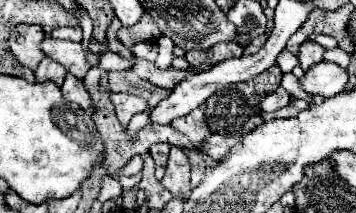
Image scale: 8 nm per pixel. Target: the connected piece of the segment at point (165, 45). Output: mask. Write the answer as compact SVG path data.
M160 37L158 39L158 59L156 59L156 68L157 70L164 70L172 65L172 60L174 59L173 49L175 45L168 39L168 37Z

